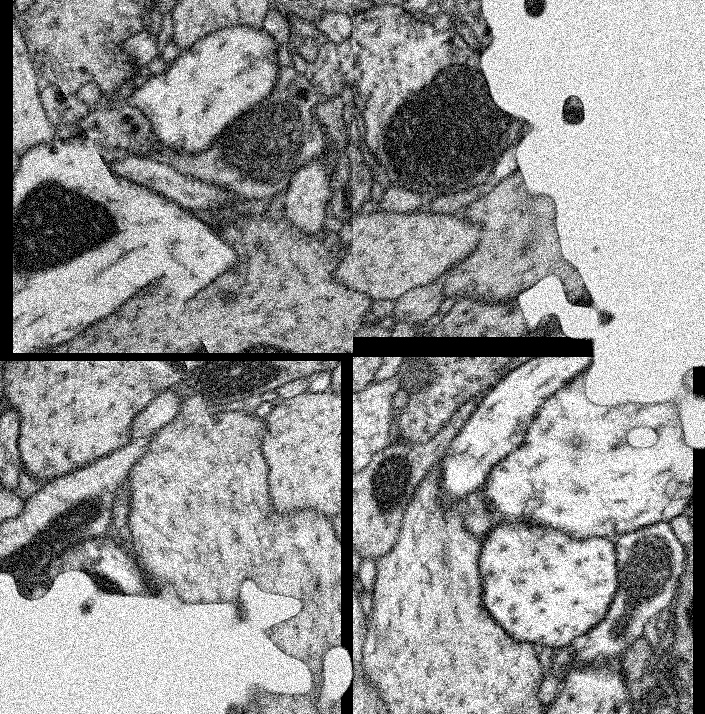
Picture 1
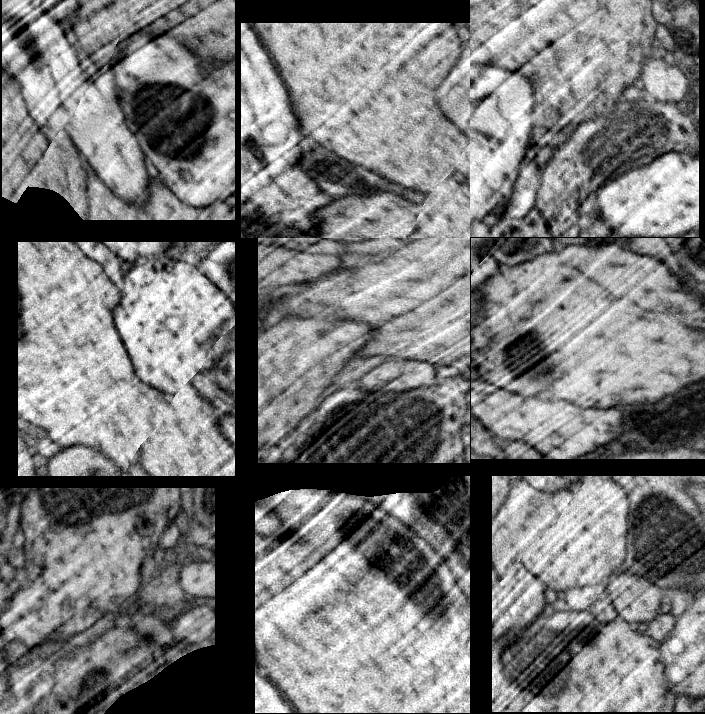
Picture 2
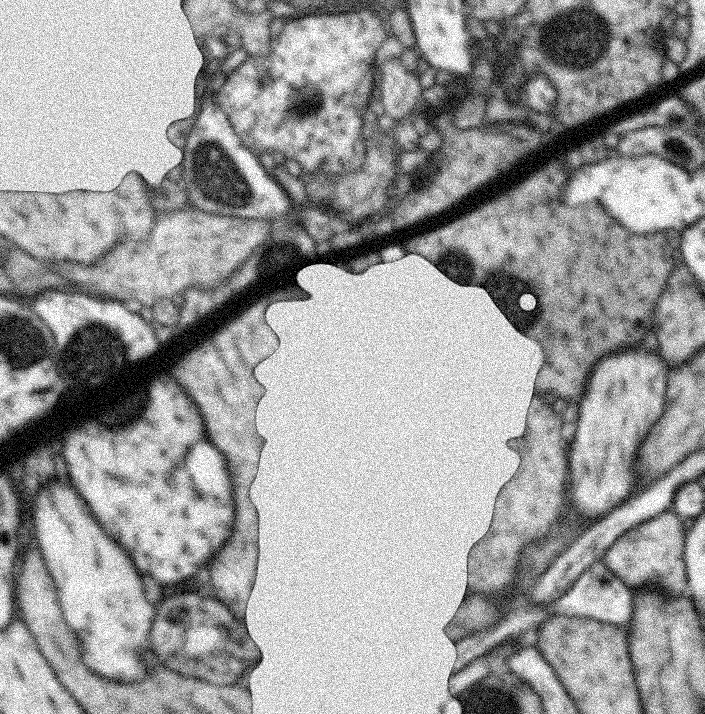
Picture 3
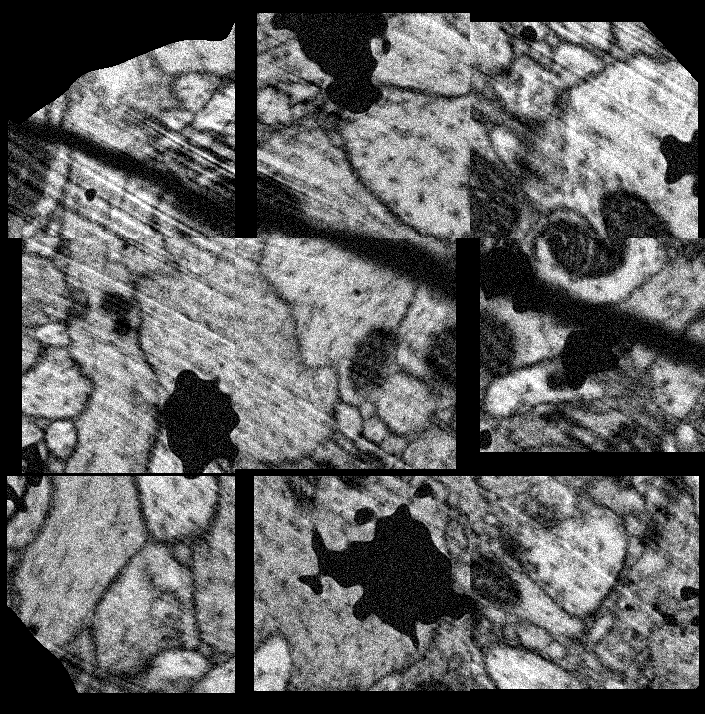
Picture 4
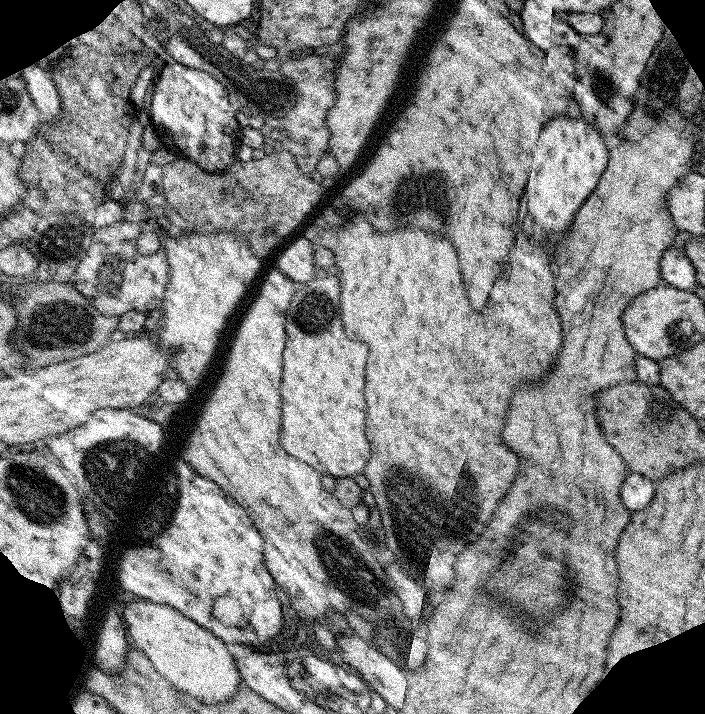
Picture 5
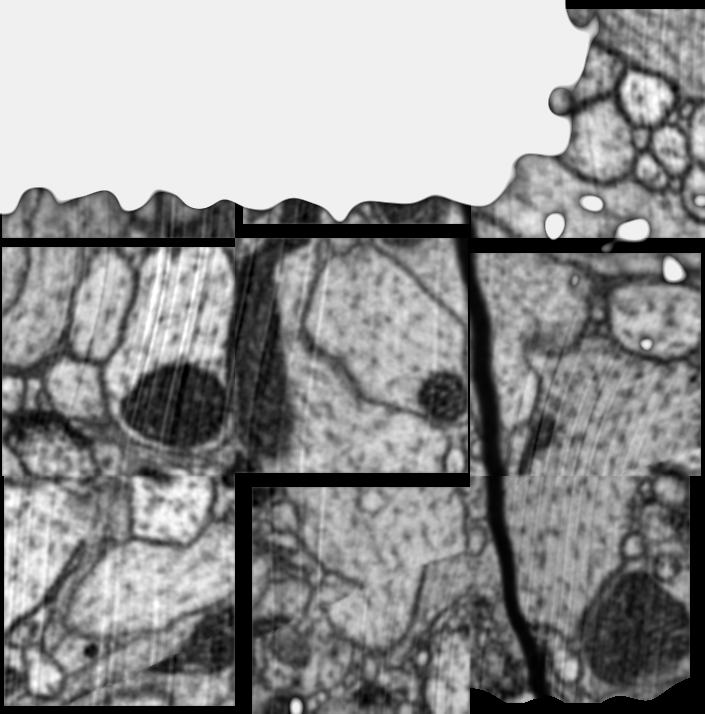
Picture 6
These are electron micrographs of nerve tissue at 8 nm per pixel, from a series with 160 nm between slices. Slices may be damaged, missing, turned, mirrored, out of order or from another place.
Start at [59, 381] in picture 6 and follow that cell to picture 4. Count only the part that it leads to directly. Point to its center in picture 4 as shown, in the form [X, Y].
[481, 41]

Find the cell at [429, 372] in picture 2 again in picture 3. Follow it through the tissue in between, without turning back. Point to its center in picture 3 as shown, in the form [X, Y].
[221, 176]

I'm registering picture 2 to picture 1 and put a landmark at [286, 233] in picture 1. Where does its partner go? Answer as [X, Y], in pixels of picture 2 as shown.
[611, 61]

